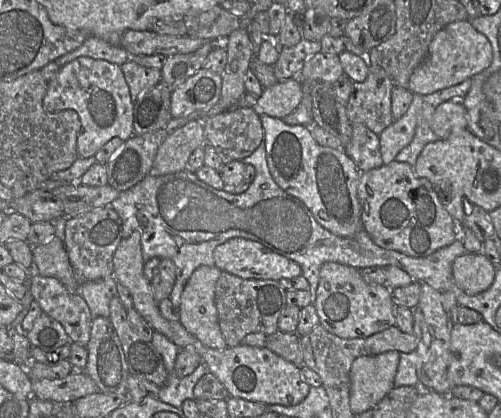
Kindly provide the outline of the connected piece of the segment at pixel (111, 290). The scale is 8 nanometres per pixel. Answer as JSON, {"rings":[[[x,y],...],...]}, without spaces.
{"rings":[[[112,277],[81,282],[78,294],[83,297],[93,318],[109,318],[110,301],[117,295],[117,281]]]}

